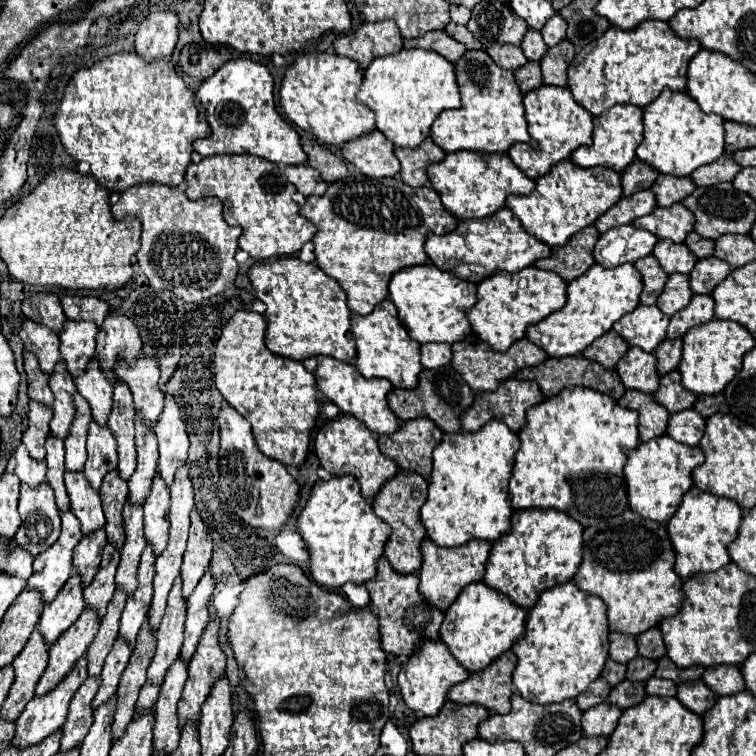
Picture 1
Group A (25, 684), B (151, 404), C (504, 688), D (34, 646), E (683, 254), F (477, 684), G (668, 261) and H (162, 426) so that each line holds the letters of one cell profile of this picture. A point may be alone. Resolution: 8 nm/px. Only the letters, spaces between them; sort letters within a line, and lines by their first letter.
A D
B
C F
E G
H

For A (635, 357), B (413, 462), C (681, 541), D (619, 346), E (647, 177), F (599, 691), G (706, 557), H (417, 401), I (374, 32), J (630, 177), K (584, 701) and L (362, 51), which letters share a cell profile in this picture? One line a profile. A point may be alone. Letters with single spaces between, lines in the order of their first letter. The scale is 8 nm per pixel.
A
B
C G
D
E J
F K
H
I L

